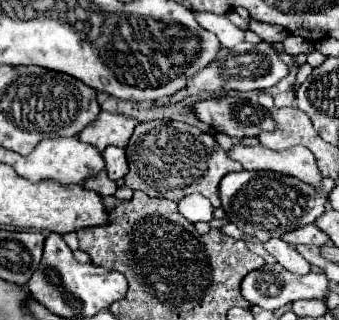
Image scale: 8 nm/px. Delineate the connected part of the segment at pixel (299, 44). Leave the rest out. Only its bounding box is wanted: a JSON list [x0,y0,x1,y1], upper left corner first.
[283,34,315,54]

